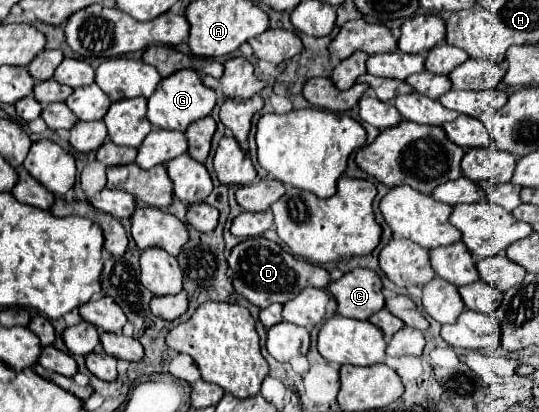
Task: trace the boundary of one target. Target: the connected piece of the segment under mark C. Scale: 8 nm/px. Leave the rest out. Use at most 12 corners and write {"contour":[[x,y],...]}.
{"contour":[[353,269],[329,285],[339,313],[369,319],[385,305],[381,277]]}

